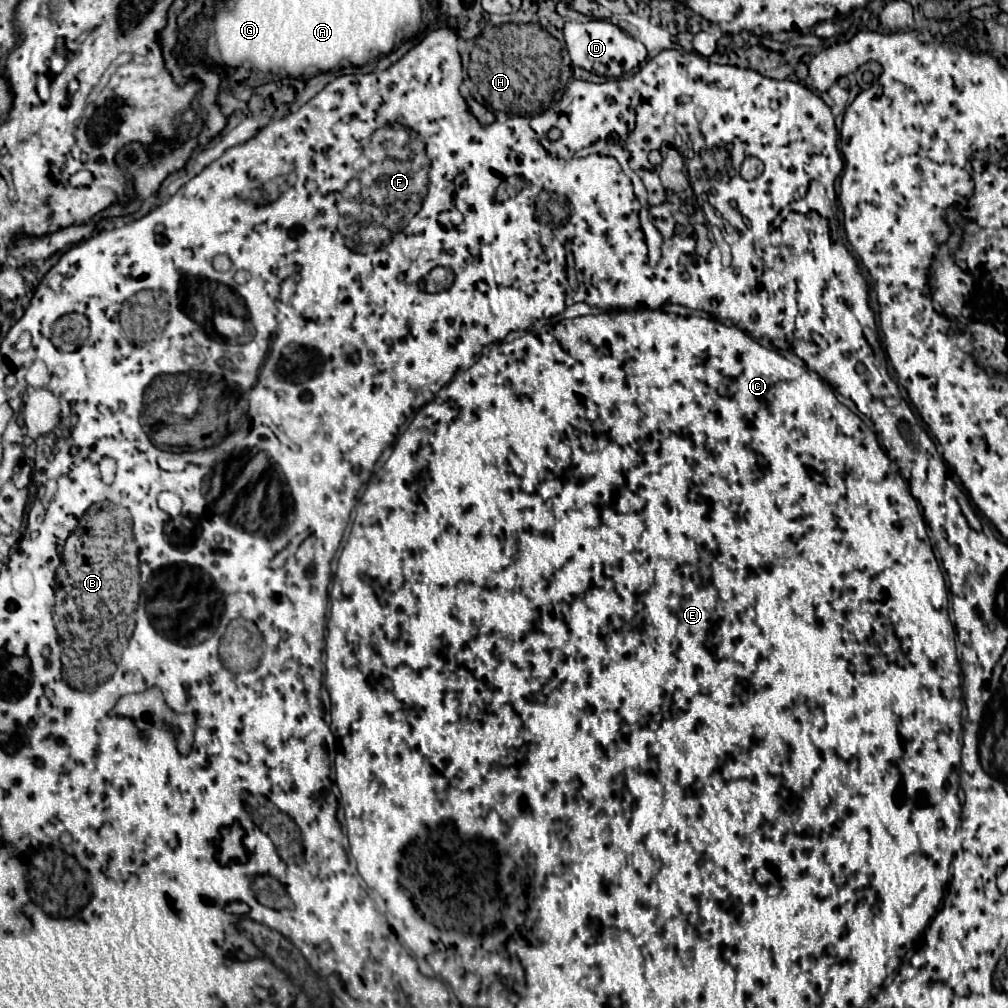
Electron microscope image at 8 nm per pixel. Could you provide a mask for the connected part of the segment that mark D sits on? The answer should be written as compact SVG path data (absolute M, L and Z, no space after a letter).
M607 20L567 22L563 28L563 34L567 36L567 52L569 52L571 62L597 76L619 78L625 72L637 68L647 58L647 50L641 40L629 36L625 30L621 30L619 26L615 26Z

